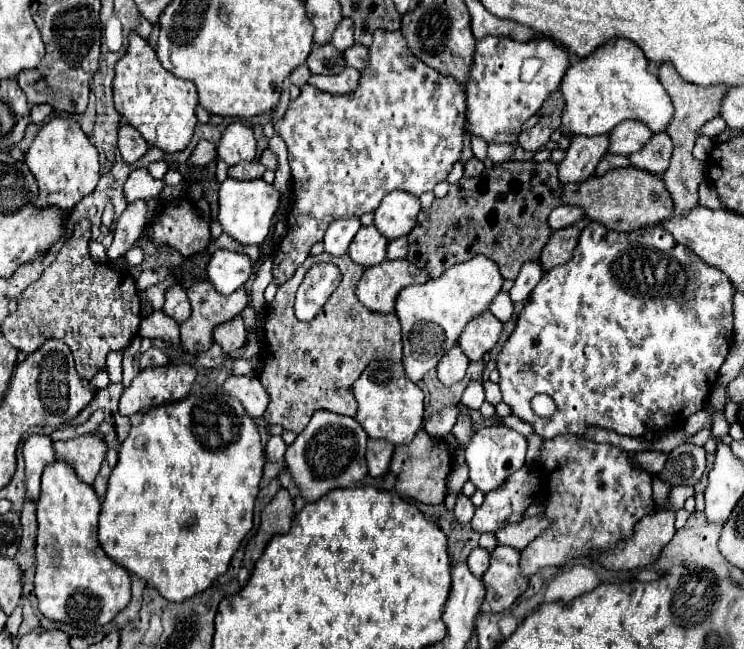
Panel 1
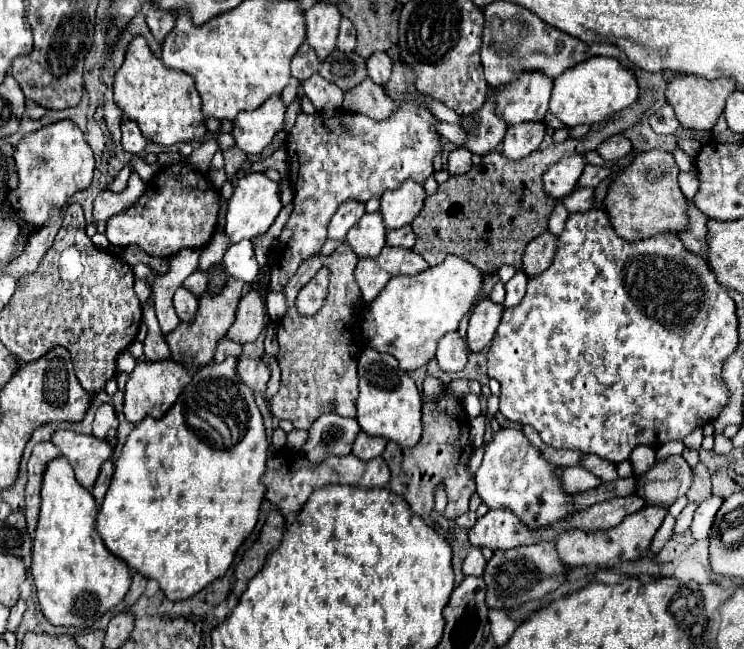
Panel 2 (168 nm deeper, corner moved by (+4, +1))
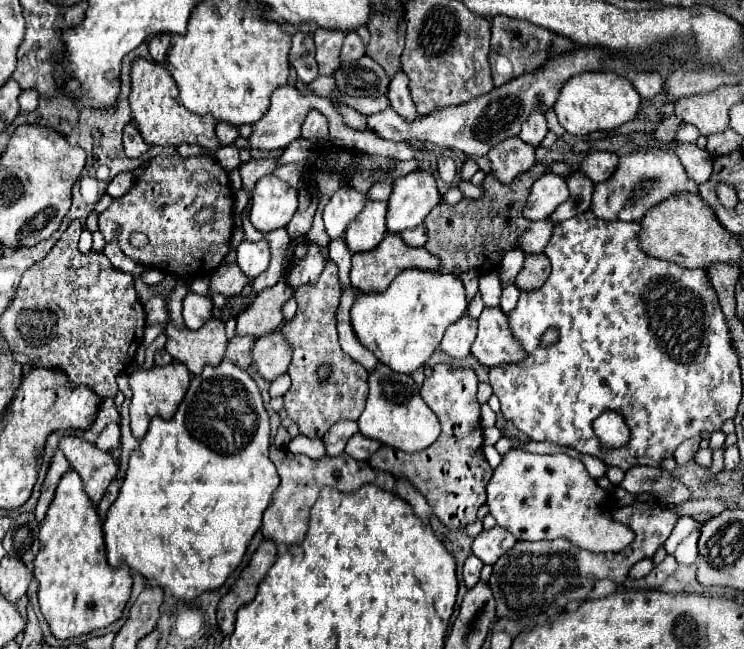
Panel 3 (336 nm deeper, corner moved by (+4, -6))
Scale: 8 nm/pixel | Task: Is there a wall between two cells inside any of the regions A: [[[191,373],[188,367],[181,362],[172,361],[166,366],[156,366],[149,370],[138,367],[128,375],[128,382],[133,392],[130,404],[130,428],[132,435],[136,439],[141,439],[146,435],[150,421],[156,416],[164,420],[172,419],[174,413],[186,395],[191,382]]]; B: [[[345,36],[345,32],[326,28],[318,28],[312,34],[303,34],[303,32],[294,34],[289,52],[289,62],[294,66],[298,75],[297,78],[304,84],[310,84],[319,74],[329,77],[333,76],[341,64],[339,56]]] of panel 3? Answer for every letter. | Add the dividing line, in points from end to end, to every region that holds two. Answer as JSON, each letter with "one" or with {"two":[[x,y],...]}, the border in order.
{"A":"one","B":{"two":[[312,34],[314,58],[319,73]]}}

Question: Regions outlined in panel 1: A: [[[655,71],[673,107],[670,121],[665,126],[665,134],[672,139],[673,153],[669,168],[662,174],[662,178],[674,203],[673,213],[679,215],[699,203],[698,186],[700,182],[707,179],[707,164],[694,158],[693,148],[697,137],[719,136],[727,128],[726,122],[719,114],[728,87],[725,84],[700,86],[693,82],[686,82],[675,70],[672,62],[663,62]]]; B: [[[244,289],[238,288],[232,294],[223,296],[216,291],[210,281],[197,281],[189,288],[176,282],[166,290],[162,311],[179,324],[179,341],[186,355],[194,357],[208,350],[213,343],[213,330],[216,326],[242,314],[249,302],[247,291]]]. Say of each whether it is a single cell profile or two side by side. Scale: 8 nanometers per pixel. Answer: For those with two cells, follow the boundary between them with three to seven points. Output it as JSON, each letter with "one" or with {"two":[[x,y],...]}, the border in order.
{"A":{"two":[[718,116],[712,117],[698,130],[699,136]]},"B":{"two":[[186,288],[190,314],[179,324]]}}

